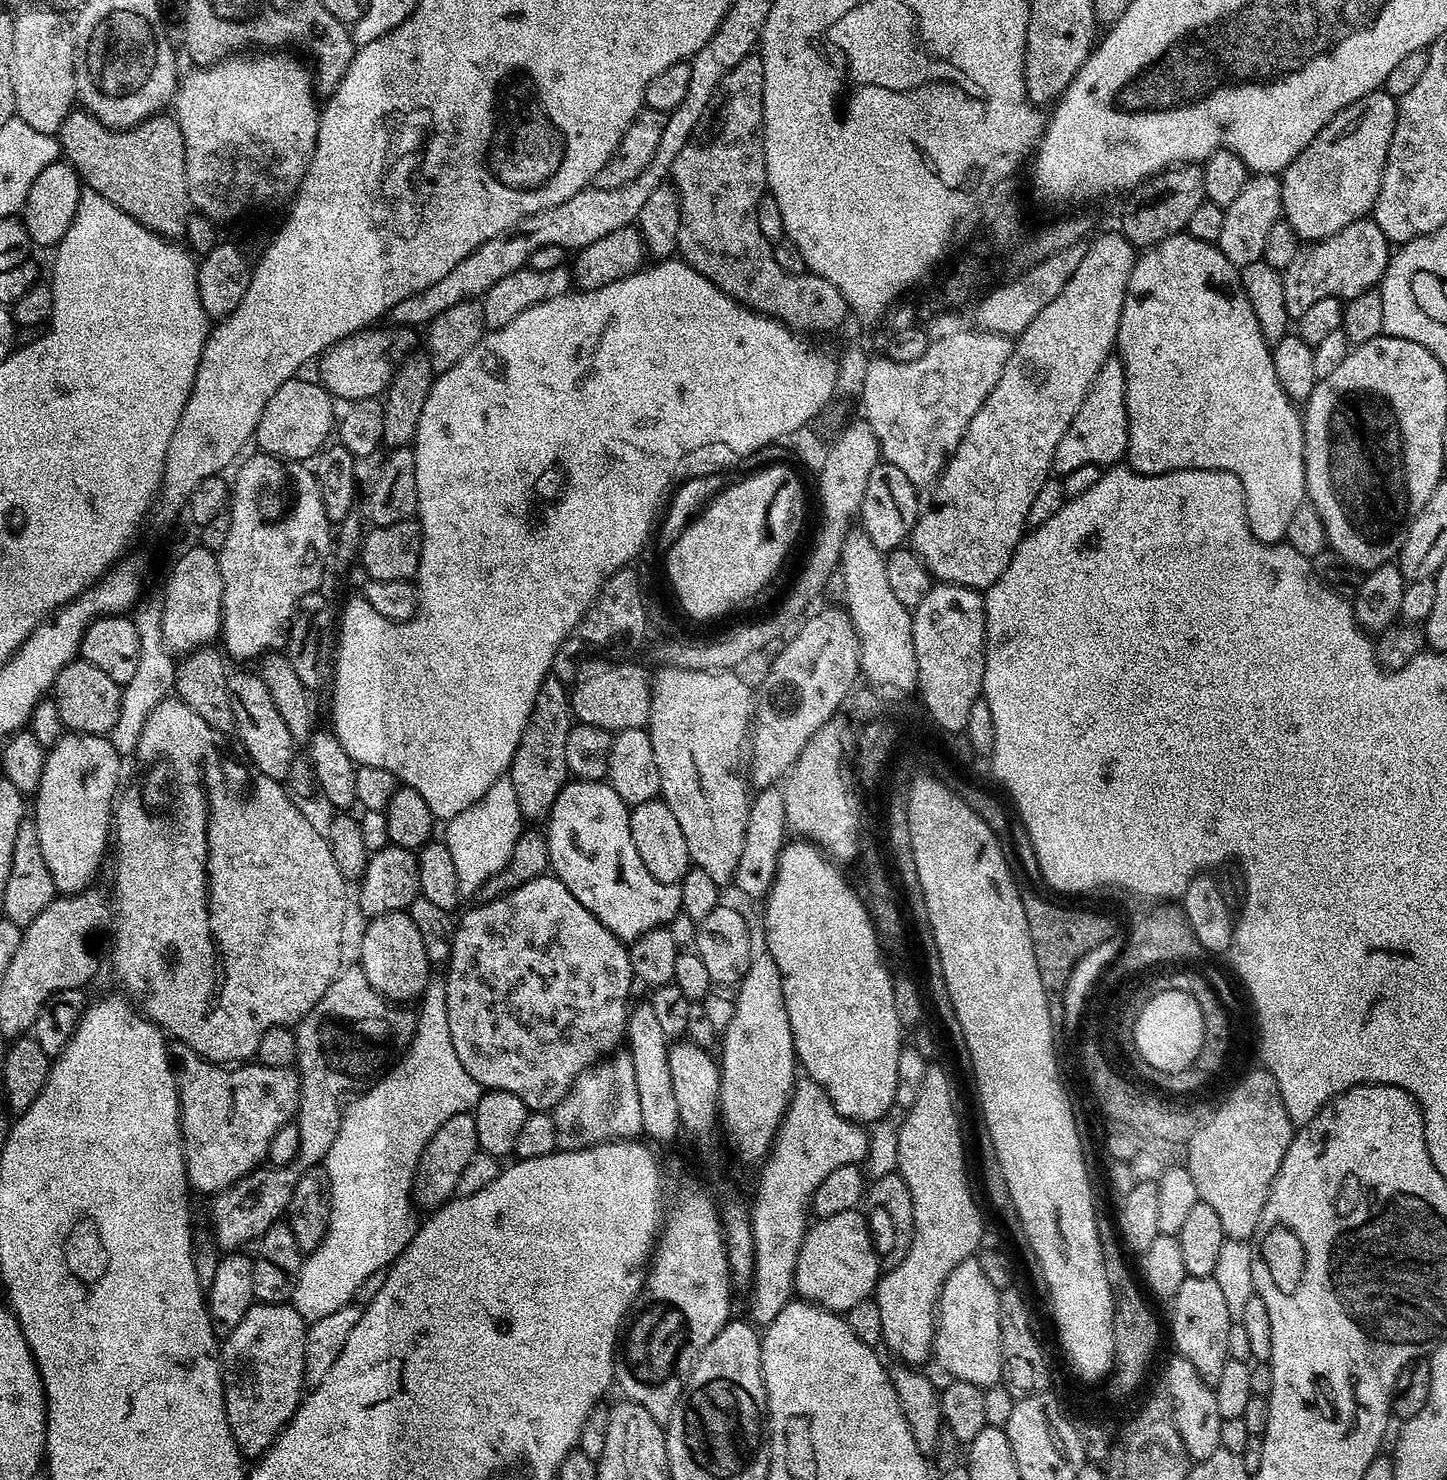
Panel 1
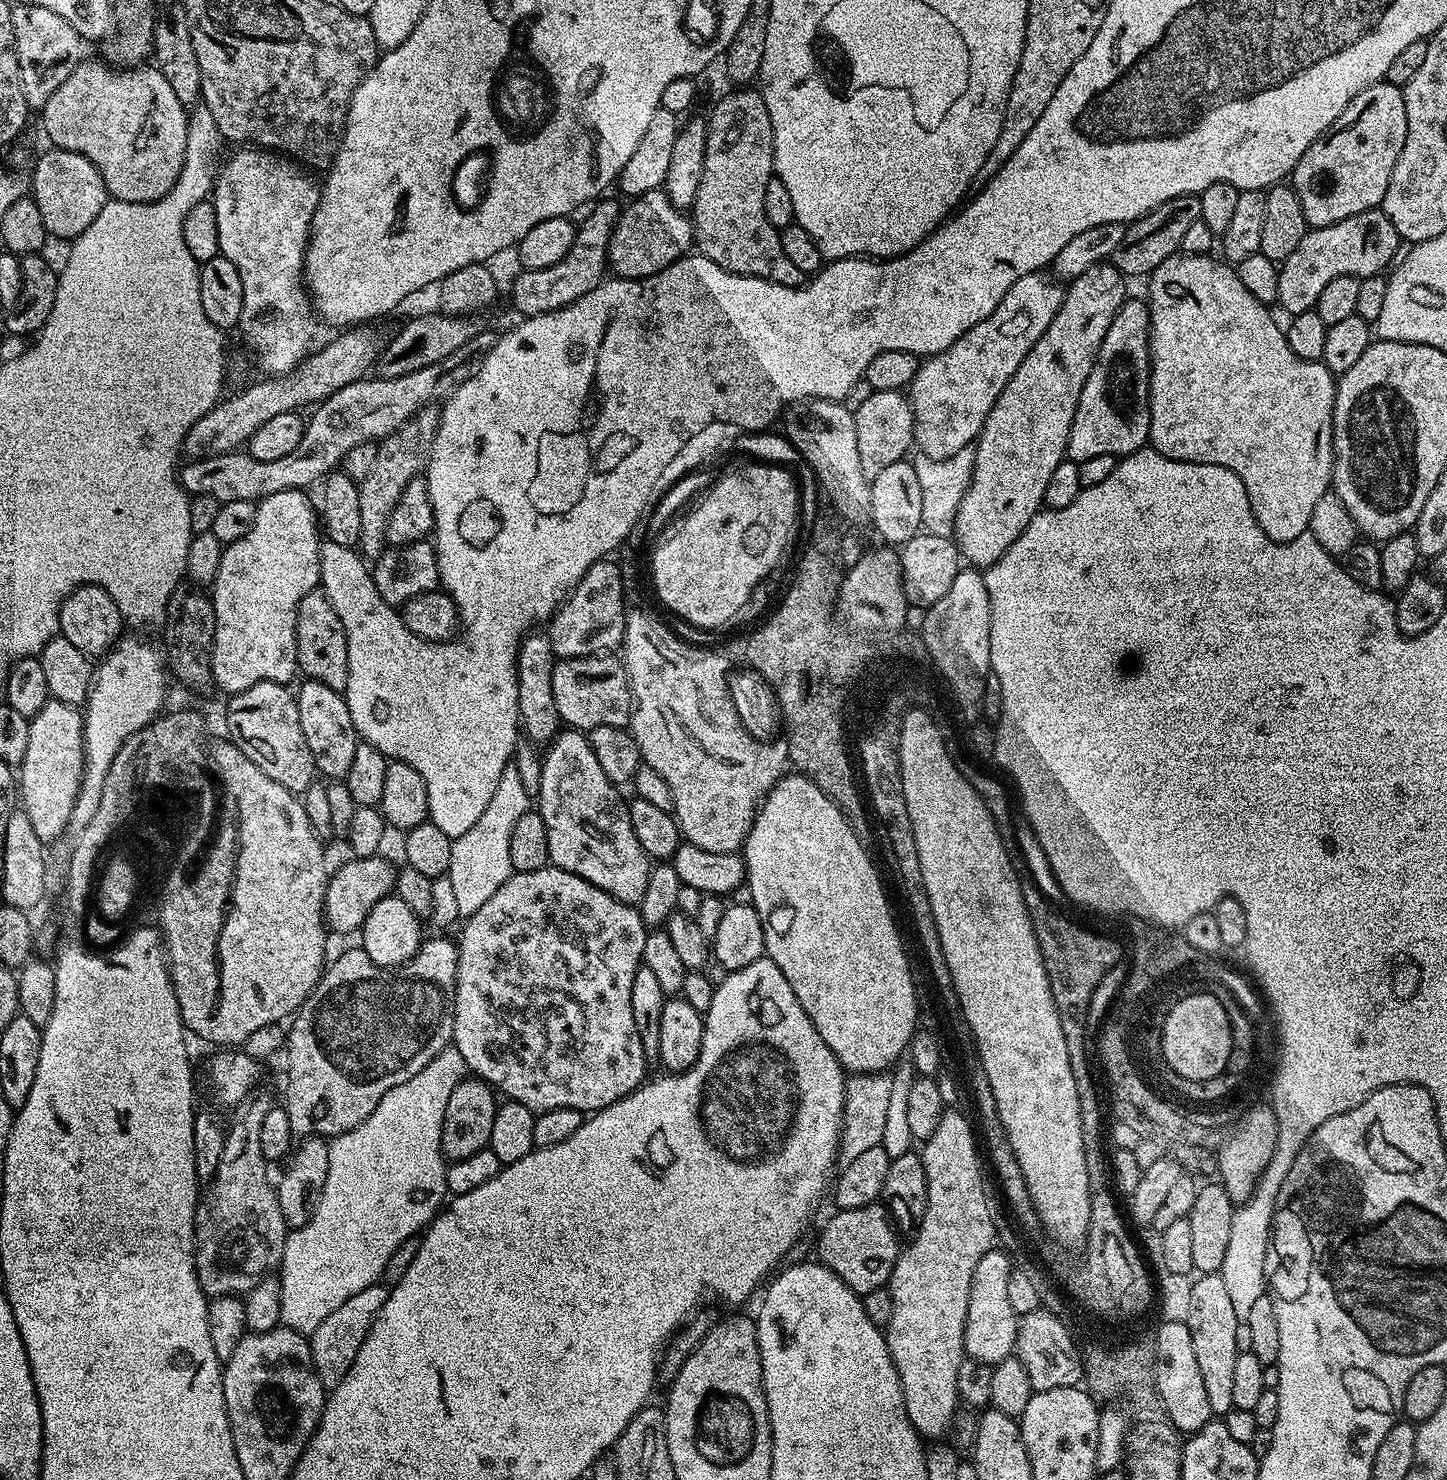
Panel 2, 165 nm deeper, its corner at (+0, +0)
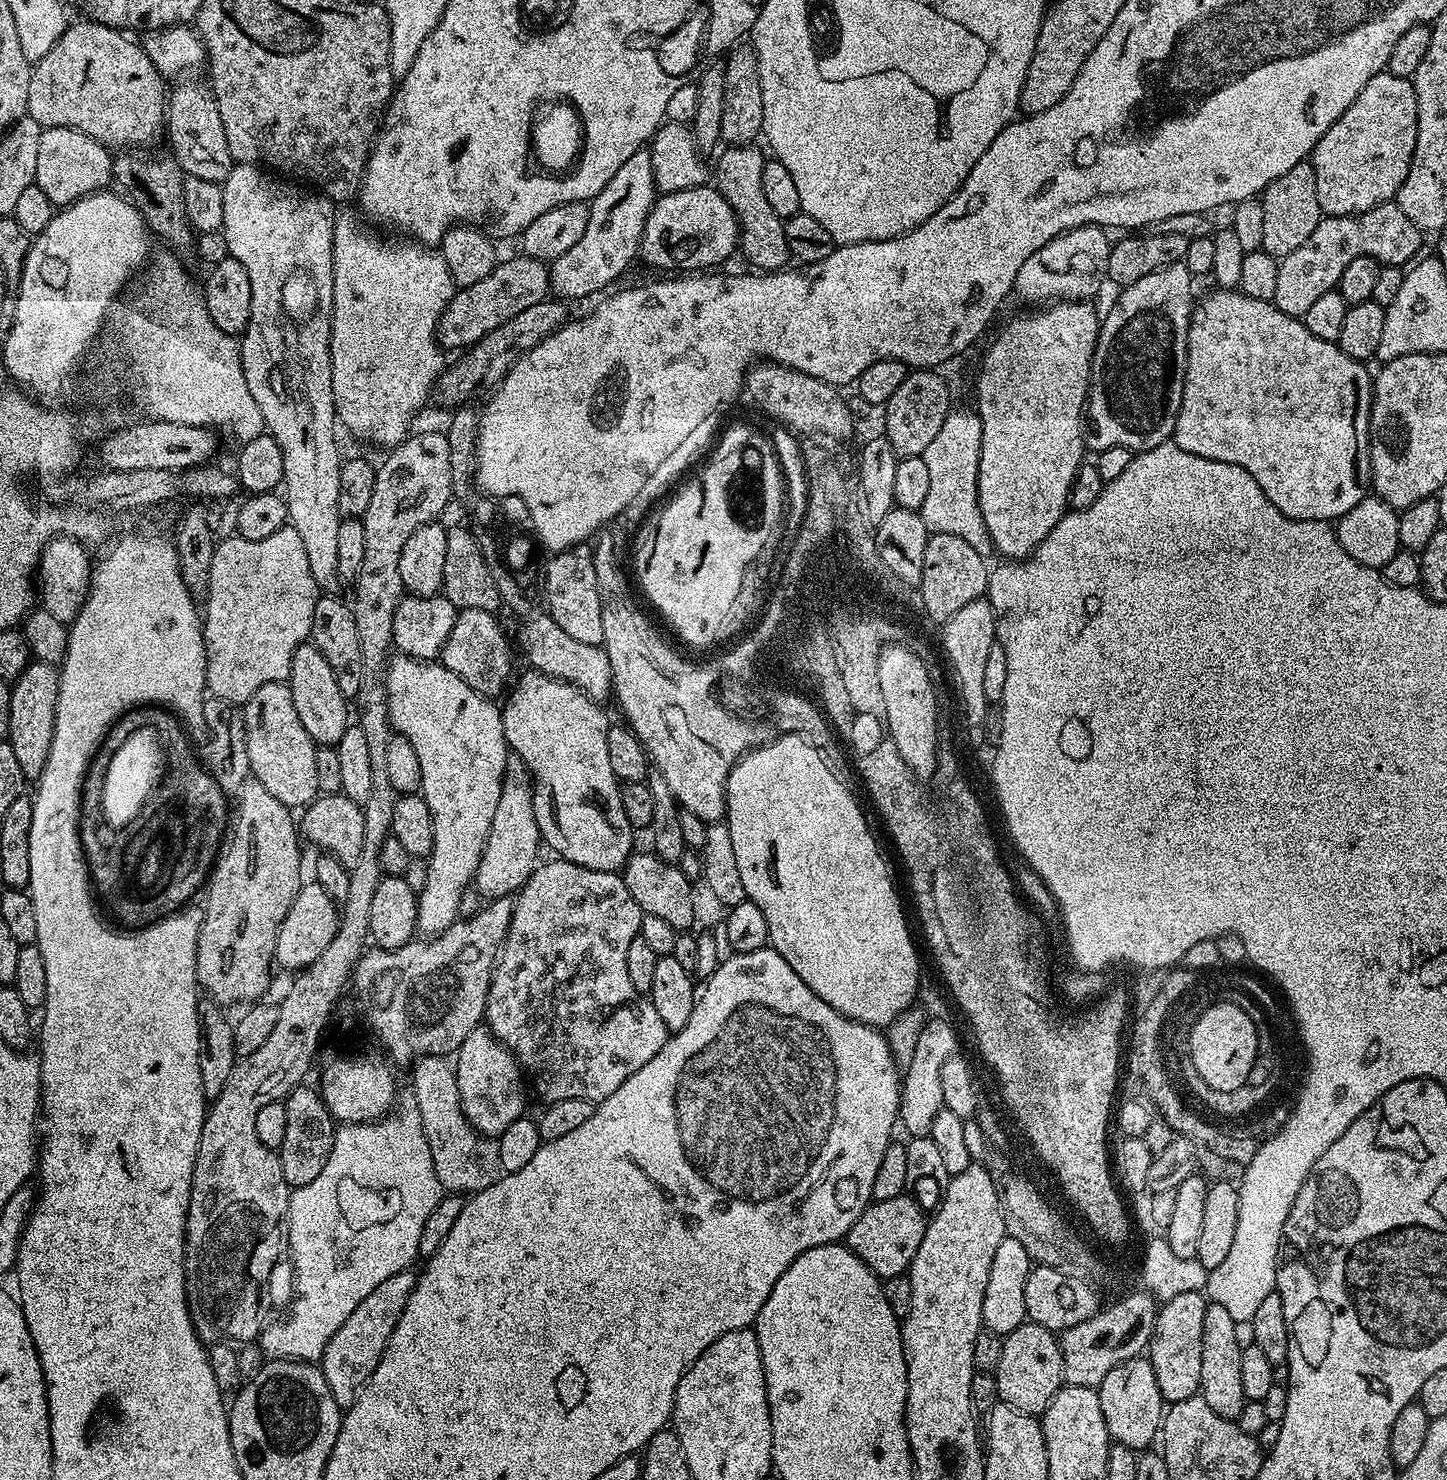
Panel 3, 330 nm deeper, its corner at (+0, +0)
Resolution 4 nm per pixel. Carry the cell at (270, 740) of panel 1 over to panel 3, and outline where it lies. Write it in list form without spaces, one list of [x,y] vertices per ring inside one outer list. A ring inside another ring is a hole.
[[[270,682],[254,690],[252,697],[242,705],[242,715],[251,775],[290,810],[311,804],[320,792],[314,762],[318,746],[310,734],[306,734],[306,726],[302,726],[302,718],[298,718],[298,710],[294,710],[294,698],[287,683]]]

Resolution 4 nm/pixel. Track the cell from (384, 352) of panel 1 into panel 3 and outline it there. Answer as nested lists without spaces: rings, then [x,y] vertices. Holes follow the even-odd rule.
[[[517,254],[513,260],[501,259],[496,269],[482,278],[482,282],[453,291],[448,308],[436,327],[436,339],[441,349],[467,350],[490,334],[490,330],[498,330],[502,322],[510,322],[514,314],[522,314],[522,310],[549,299],[548,269],[549,265],[543,260]]]

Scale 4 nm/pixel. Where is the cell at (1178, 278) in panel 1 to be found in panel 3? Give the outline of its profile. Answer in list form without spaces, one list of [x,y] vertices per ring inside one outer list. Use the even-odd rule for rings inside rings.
[[[1215,290],[1209,296],[1199,297],[1198,303],[1192,310],[1192,321],[1190,322],[1190,330],[1188,331],[1188,365],[1184,371],[1184,393],[1182,394],[1182,406],[1180,413],[1176,419],[1176,430],[1174,433],[1174,442],[1182,450],[1186,450],[1190,454],[1194,454],[1198,458],[1210,458],[1214,462],[1230,462],[1234,466],[1242,466],[1242,470],[1246,470],[1246,474],[1250,474],[1250,478],[1254,478],[1254,482],[1258,482],[1258,486],[1262,486],[1262,494],[1266,494],[1266,498],[1270,498],[1270,502],[1274,502],[1274,506],[1278,506],[1278,510],[1282,510],[1282,514],[1286,514],[1286,518],[1291,520],[1297,519],[1296,512],[1296,492],[1300,492],[1300,504],[1304,507],[1302,512],[1305,520],[1327,520],[1335,522],[1341,516],[1347,514],[1350,510],[1354,510],[1354,506],[1358,506],[1358,502],[1362,502],[1362,498],[1369,495],[1370,485],[1372,483],[1372,467],[1370,466],[1370,454],[1368,453],[1368,419],[1370,418],[1370,410],[1372,409],[1372,381],[1373,373],[1368,373],[1369,365],[1367,363],[1350,358],[1344,353],[1339,343],[1330,340],[1319,340],[1314,338],[1314,334],[1310,334],[1310,330],[1306,330],[1303,319],[1291,316],[1290,314],[1282,314],[1282,310],[1278,310],[1276,305],[1270,300],[1259,300],[1258,298],[1250,298],[1245,296],[1239,290]]]

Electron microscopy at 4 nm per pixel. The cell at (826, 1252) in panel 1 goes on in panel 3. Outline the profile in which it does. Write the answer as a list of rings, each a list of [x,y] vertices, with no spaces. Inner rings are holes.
[[[907,1194],[885,1201],[877,1200],[850,1226],[846,1237],[849,1250],[867,1266],[875,1276],[903,1276],[912,1265],[914,1254],[918,1254],[918,1246],[922,1246],[922,1238],[926,1227],[926,1212],[918,1206],[918,1202]]]

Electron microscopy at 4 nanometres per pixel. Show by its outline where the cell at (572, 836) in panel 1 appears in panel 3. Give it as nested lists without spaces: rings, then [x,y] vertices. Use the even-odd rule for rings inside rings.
[[[528,670],[524,677],[516,684],[516,689],[508,696],[508,701],[502,704],[502,726],[504,727],[504,737],[511,751],[517,752],[526,762],[526,766],[532,771],[532,789],[534,790],[534,818],[538,822],[538,830],[543,843],[553,848],[555,855],[562,860],[569,860],[578,866],[586,866],[590,870],[602,870],[603,872],[620,872],[628,857],[634,851],[632,845],[632,835],[634,829],[626,818],[626,810],[622,810],[622,798],[620,797],[620,784],[617,781],[614,770],[610,770],[610,757],[606,751],[606,734],[610,727],[608,716],[603,712],[601,705],[597,701],[591,700],[580,688],[575,688],[573,684],[568,684],[564,680],[555,680],[553,676],[544,675],[540,670]]]

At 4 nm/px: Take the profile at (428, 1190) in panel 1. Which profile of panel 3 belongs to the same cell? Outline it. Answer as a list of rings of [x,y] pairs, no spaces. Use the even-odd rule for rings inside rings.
[[[487,1027],[470,1030],[466,1042],[462,1042],[462,1046],[454,1054],[454,1067],[462,1110],[474,1130],[478,1130],[483,1136],[499,1138],[502,1130],[510,1126],[510,1122],[525,1115],[526,1077],[516,1057],[494,1039]]]

